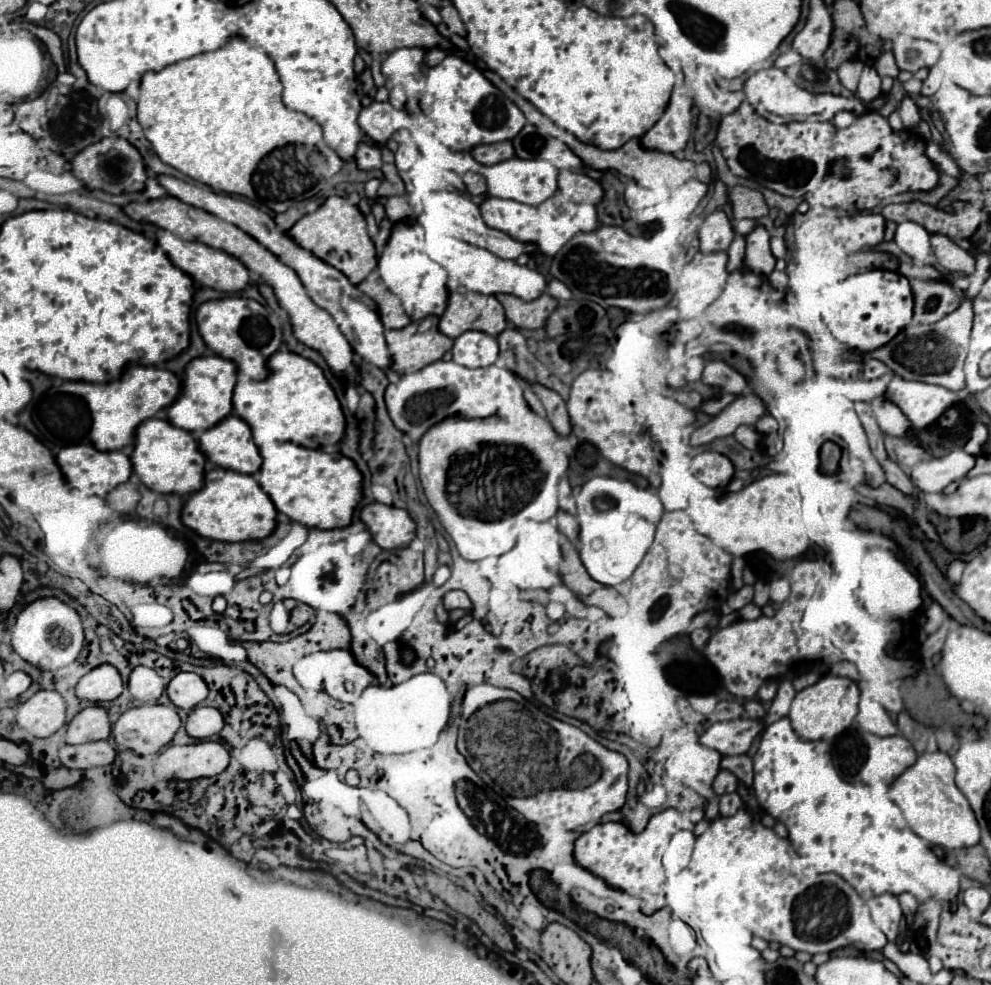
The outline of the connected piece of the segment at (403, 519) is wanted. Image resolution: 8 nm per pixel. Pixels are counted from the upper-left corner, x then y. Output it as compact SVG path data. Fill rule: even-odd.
M373 502L361 510L361 520L365 522L373 540L385 548L405 548L415 538L415 522L407 510L397 506L385 506Z

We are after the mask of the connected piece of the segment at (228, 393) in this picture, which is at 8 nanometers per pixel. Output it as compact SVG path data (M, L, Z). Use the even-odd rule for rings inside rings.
M215 354L191 360L185 368L183 392L179 394L179 400L175 400L171 408L167 408L169 422L177 428L193 432L193 436L199 436L207 428L213 428L215 424L219 424L219 420L231 414L235 384L237 384L237 368L235 364L231 364L231 360Z

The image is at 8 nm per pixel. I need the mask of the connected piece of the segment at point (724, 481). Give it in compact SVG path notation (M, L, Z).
M703 452L691 460L693 474L709 488L723 490L733 478L733 464L719 452Z

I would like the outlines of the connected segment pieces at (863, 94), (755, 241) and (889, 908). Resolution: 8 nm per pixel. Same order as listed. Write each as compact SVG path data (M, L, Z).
M873 66L863 68L863 74L859 78L859 86L857 86L855 94L865 104L869 104L871 100L875 100L881 94L881 78Z
M757 226L747 236L745 268L757 276L769 276L775 270L775 256L769 248L769 234L763 226Z
M881 894L867 900L867 906L871 910L871 918L877 924L877 928L887 936L889 942L895 942L897 928L901 920L901 906L895 894Z

